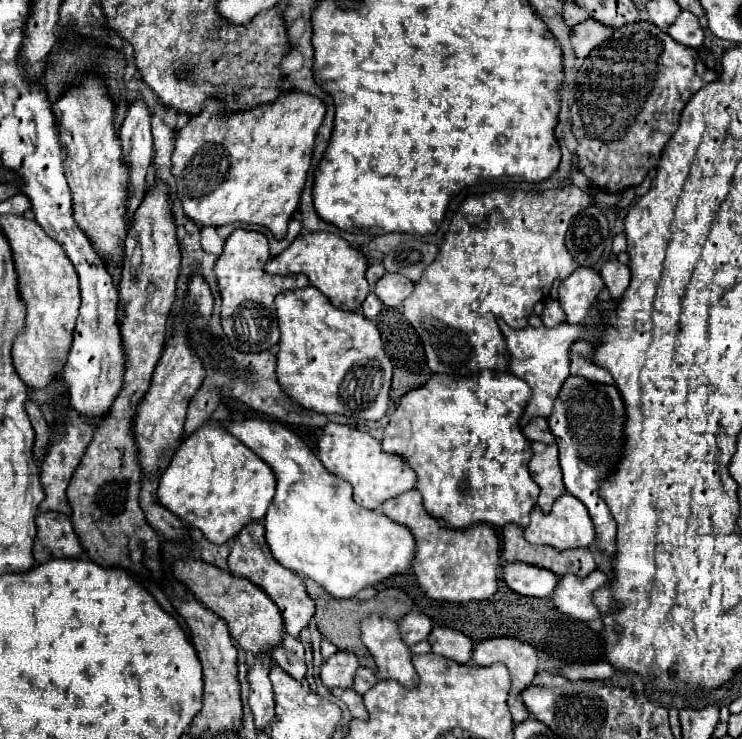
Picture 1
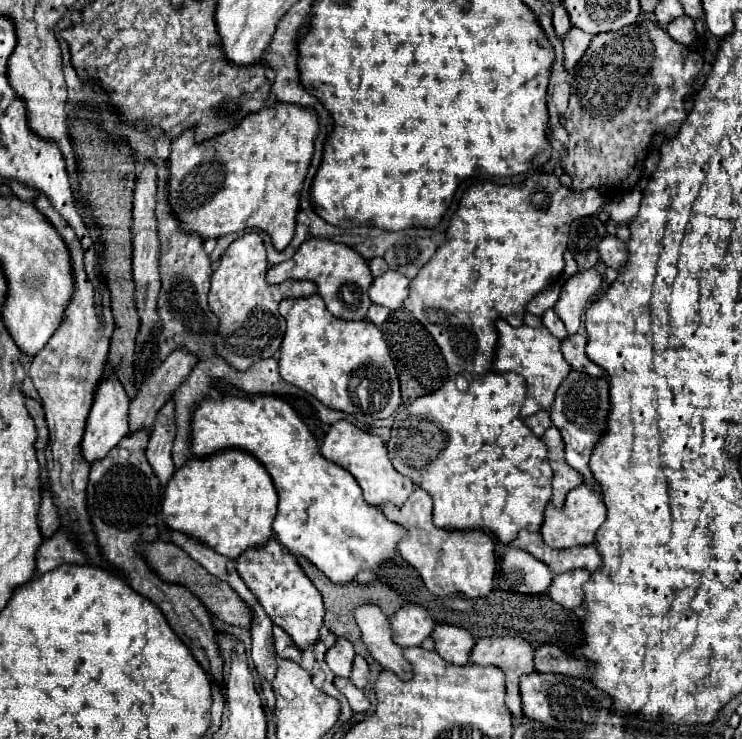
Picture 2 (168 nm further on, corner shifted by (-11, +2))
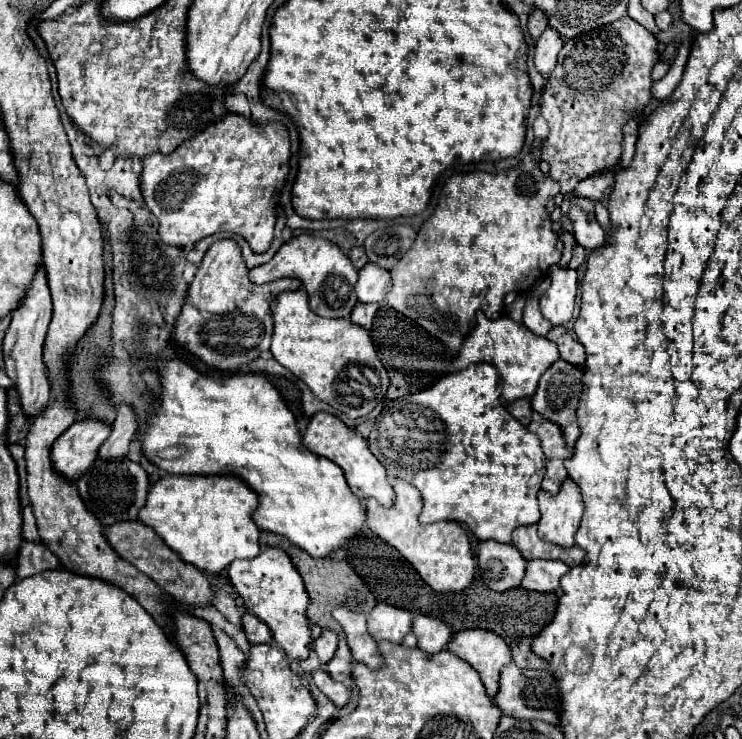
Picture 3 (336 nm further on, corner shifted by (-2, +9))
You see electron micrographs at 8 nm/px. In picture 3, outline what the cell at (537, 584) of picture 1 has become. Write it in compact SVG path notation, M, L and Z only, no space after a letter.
M483 541L477 549L477 559L483 581L493 591L515 589L525 577L527 561L511 543Z

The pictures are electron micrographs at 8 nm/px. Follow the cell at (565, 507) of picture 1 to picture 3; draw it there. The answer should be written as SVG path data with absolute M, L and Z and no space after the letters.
M567 479L557 495L539 491L539 507L539 537L561 547L573 547L585 511L579 485L573 479Z

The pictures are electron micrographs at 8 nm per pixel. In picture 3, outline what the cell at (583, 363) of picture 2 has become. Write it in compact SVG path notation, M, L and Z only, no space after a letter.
M553 327L547 333L547 339L553 341L559 347L561 359L565 359L567 363L573 363L577 367L581 367L585 363L585 351L583 345L567 331L567 327Z

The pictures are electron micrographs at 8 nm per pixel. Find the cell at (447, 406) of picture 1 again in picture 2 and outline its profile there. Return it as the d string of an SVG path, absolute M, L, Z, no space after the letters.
M488 372L470 376L466 392L460 392L456 380L450 378L440 390L420 396L398 414L406 424L392 424L392 436L386 442L390 462L400 474L432 496L434 524L438 528L484 530L494 534L502 544L510 544L520 530L540 530L544 508L552 494L552 468L548 464L544 442L518 418L524 398L526 382L520 374Z

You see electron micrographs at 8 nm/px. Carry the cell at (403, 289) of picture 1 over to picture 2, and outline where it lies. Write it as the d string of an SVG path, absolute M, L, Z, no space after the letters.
M388 270L382 276L374 278L368 290L368 296L374 304L396 310L396 308L402 308L402 302L408 296L408 286L410 286L408 278L404 278L396 270Z

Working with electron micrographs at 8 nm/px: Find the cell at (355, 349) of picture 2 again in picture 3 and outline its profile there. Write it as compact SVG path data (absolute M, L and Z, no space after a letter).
M303 289L279 293L271 303L271 315L275 323L271 341L275 361L305 381L315 397L351 419L365 417L385 399L389 375L365 327L349 319L325 319L315 315L309 309L309 299Z

